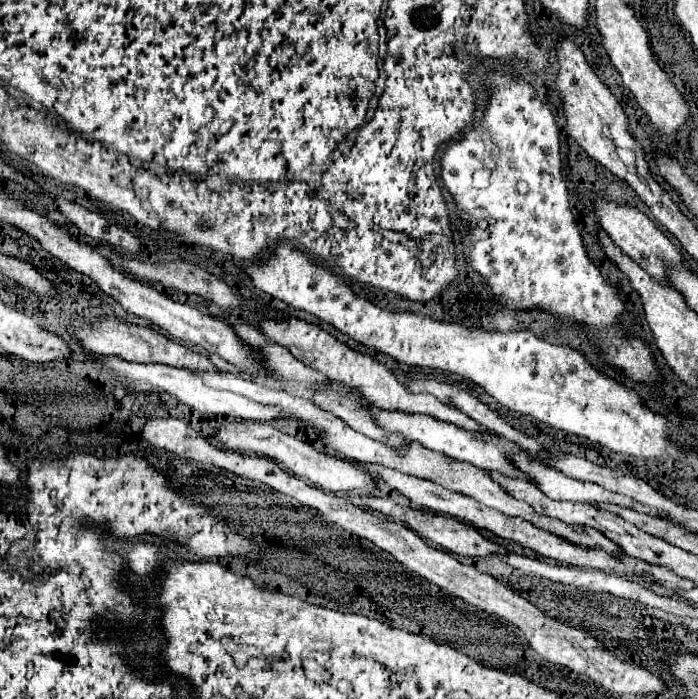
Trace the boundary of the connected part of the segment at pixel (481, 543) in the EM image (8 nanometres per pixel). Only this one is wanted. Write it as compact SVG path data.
M363 495L363 503L373 509L373 511L379 511L391 519L397 519L397 521L403 521L407 523L415 533L419 533L419 537L427 539L429 543L433 545L439 545L439 547L445 547L457 555L471 555L471 557L483 557L483 555L489 555L489 553L507 553L505 547L501 545L495 545L491 541L487 541L475 527L467 525L467 523L461 523L459 519L449 519L449 515L437 515L437 513L431 513L431 511L423 511L423 509L413 509L413 507L403 507L403 505L397 505L395 501L391 501L389 497L375 497L375 495Z

